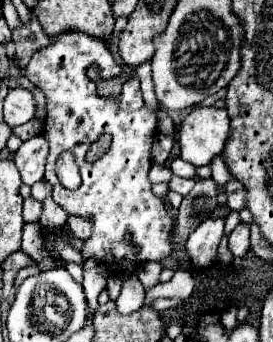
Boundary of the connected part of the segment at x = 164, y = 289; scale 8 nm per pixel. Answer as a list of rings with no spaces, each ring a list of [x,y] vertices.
[[[176,271],[176,275],[168,283],[158,283],[156,287],[146,291],[144,305],[150,305],[152,301],[160,297],[176,297],[176,299],[188,299],[194,291],[194,279],[188,271]]]

